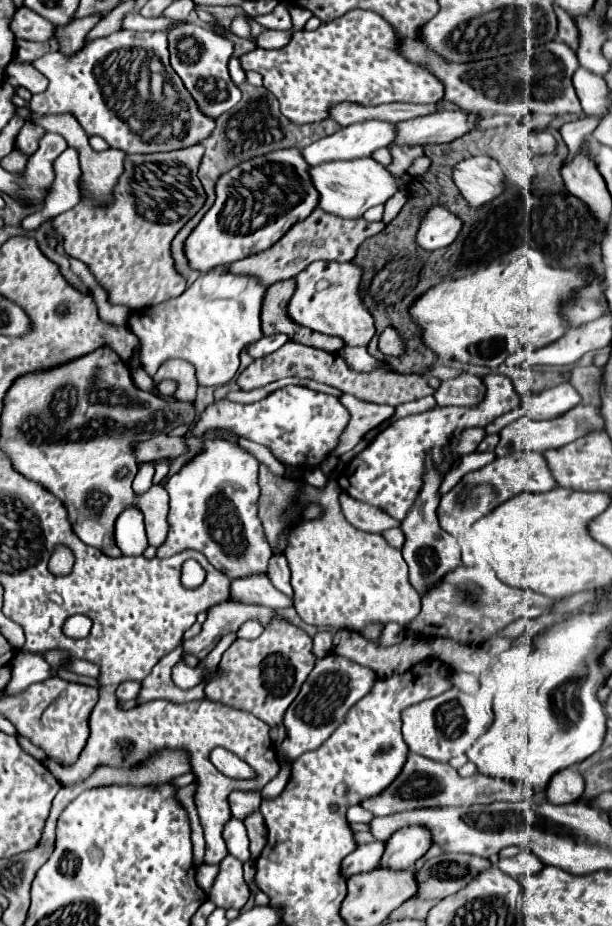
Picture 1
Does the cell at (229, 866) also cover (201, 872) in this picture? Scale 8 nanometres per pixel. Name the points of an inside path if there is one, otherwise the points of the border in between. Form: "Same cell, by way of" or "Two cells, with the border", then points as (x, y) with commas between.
Two cells, with the border (207, 894), (210, 892), (210, 889), (212, 889), (212, 883), (214, 883), (216, 875), (218, 875), (218, 873), (220, 872), (219, 864)

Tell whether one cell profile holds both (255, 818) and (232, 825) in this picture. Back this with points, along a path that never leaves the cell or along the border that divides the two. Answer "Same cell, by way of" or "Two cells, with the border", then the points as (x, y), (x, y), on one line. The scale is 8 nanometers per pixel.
Two cells, with the border (244, 822), (249, 837), (249, 850), (251, 853), (250, 860)

